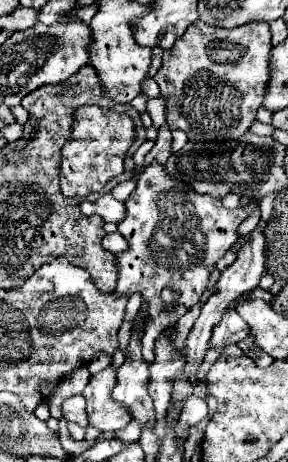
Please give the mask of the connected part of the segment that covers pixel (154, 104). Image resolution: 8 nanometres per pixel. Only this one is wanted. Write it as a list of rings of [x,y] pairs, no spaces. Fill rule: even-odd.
[[[158,96],[158,98],[150,100],[148,106],[146,106],[146,110],[148,110],[150,118],[152,118],[152,126],[154,126],[154,128],[164,126],[164,122],[166,122],[166,116],[164,116],[164,114],[166,114],[166,112],[164,112],[164,102],[166,102],[166,98],[164,98],[164,96]]]

